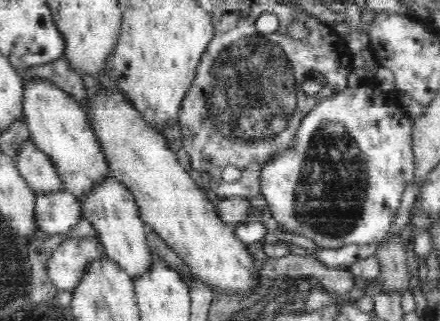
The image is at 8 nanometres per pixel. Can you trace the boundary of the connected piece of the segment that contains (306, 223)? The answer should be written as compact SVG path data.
M362 79L360 85L349 85L343 92L337 92L334 96L321 100L301 120L295 133L291 149L280 153L261 169L260 193L267 200L267 206L271 210L273 219L279 224L279 229L284 232L297 234L312 240L319 248L337 249L345 245L375 243L379 245L388 235L395 216L401 205L403 190L409 183L414 183L414 154L412 153L411 131L414 128L413 118L410 117L398 103L396 92L386 92L381 89L377 79Z

